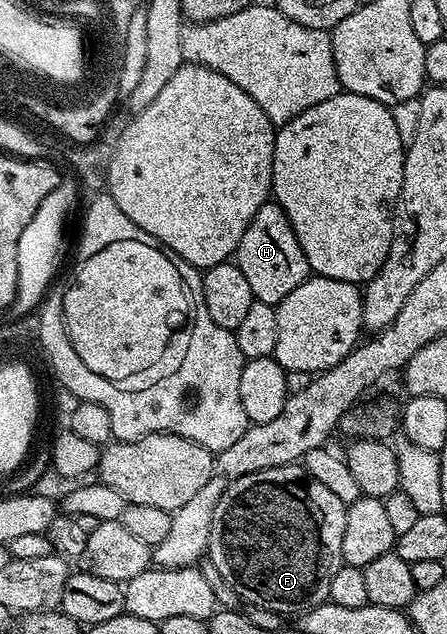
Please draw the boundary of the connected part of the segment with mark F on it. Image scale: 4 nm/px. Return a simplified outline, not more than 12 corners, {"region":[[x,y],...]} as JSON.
{"region":[[299,464],[241,476],[209,558],[247,606],[328,601],[348,503]]}

